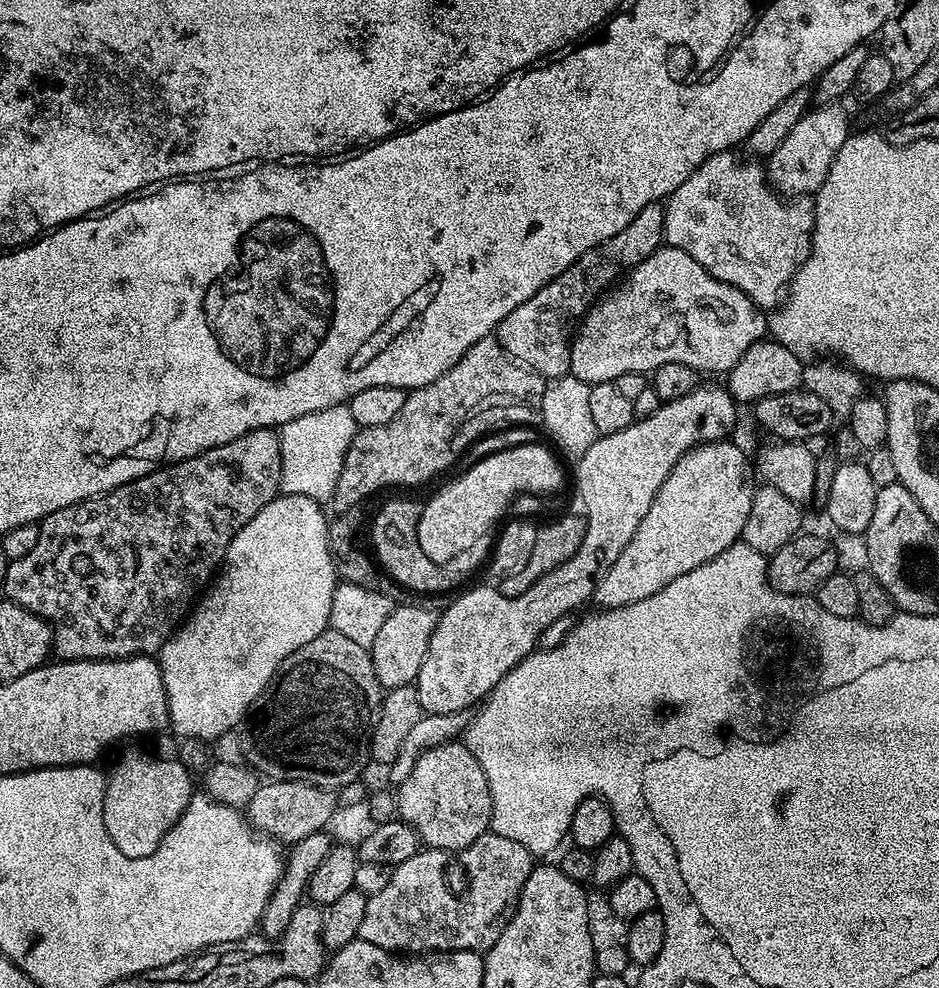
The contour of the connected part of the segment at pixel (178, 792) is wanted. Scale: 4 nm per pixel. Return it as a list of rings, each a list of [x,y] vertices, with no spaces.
[[[128,748],[105,779],[103,821],[106,832],[126,858],[149,857],[185,812],[193,795],[192,778],[182,763],[150,756],[138,748]]]

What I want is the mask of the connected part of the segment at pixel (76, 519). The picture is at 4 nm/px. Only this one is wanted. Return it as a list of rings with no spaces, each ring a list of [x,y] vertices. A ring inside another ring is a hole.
[[[259,428],[242,434],[242,438],[234,438],[234,442],[214,446],[194,458],[179,460],[176,464],[165,464],[150,475],[126,482],[114,490],[103,492],[101,496],[93,496],[90,500],[71,504],[62,510],[54,510],[54,514],[39,521],[38,543],[34,546],[34,550],[30,550],[26,558],[18,558],[9,563],[6,578],[2,582],[3,595],[51,624],[52,647],[60,660],[124,660],[128,656],[155,657],[160,647],[172,637],[178,625],[185,619],[198,593],[221,567],[230,542],[236,537],[238,530],[242,530],[242,526],[246,526],[246,522],[250,522],[250,518],[254,518],[254,514],[258,514],[258,510],[262,510],[262,506],[269,504],[280,492],[281,466],[279,431]]]

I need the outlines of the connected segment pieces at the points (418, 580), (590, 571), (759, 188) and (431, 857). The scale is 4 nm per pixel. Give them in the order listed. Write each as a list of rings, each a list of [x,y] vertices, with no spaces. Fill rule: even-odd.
[[[388,500],[376,512],[372,520],[371,551],[377,565],[392,580],[397,580],[404,588],[412,592],[425,592],[432,596],[435,592],[448,592],[451,588],[459,589],[460,583],[466,580],[465,573],[446,564],[434,562],[434,558],[426,558],[426,550],[418,542],[418,518],[422,504],[416,500]]]
[[[698,386],[686,394],[686,398],[661,403],[654,414],[633,420],[630,426],[626,426],[626,430],[618,430],[618,434],[600,436],[594,446],[590,446],[590,450],[586,450],[586,454],[575,461],[576,488],[584,495],[582,512],[587,517],[588,525],[582,544],[572,558],[538,578],[516,597],[508,597],[498,589],[477,586],[469,592],[461,591],[461,596],[445,612],[439,613],[434,634],[430,634],[430,646],[426,646],[426,658],[422,658],[422,670],[418,670],[414,685],[418,690],[420,707],[427,715],[429,712],[432,716],[452,716],[463,708],[471,709],[479,705],[494,690],[494,686],[502,682],[511,668],[537,651],[542,630],[546,630],[550,622],[558,622],[558,618],[575,613],[575,608],[592,600],[592,592],[600,577],[606,574],[606,570],[610,570],[610,566],[614,566],[614,562],[618,562],[618,554],[622,554],[622,550],[626,550],[626,542],[634,538],[638,522],[646,518],[650,502],[654,502],[662,482],[666,482],[678,458],[682,458],[682,454],[698,444],[725,439],[729,435],[728,431],[735,426],[738,404],[728,393],[727,387],[704,387]]]
[[[729,150],[727,152],[719,152],[713,156],[707,156],[702,162],[702,166],[698,166],[698,170],[694,170],[694,174],[690,174],[690,178],[686,178],[686,182],[682,182],[682,186],[678,186],[678,190],[674,190],[674,194],[668,197],[664,204],[664,239],[668,246],[677,247],[678,250],[684,250],[687,254],[690,254],[691,258],[694,258],[694,261],[704,267],[714,279],[720,279],[722,282],[736,287],[742,294],[748,295],[757,308],[772,310],[781,303],[788,285],[796,277],[796,271],[804,265],[806,258],[810,254],[816,205],[812,196],[785,198],[769,184],[765,169],[761,165],[759,168],[756,165],[759,163],[755,159],[743,158],[744,160],[739,160],[735,156],[736,154],[735,151]]]
[[[491,830],[482,834],[482,838],[474,838],[470,846],[466,846],[461,852],[443,852],[437,848],[425,847],[414,854],[414,858],[406,858],[406,862],[395,865],[390,874],[390,882],[386,882],[383,890],[378,890],[378,894],[368,897],[366,902],[366,914],[362,917],[362,924],[358,926],[358,937],[361,940],[370,942],[373,946],[382,946],[382,950],[397,954],[431,954],[434,952],[478,952],[487,953],[488,949],[498,942],[498,934],[510,922],[514,910],[518,906],[518,898],[522,894],[522,886],[526,886],[526,878],[530,878],[534,867],[534,857],[526,846],[521,846],[511,838],[502,838],[502,834]]]

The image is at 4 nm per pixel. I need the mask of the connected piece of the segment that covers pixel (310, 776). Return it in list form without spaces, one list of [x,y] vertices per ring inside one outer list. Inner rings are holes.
[[[326,630],[322,634],[318,634],[318,638],[314,638],[314,642],[306,642],[306,646],[302,646],[302,650],[294,650],[294,654],[290,654],[280,663],[278,670],[262,690],[262,694],[258,694],[258,698],[253,702],[252,707],[248,709],[248,715],[244,717],[242,727],[239,729],[244,759],[261,777],[268,780],[297,780],[298,782],[306,782],[329,790],[339,790],[347,784],[355,784],[361,779],[360,771],[363,770],[364,763],[369,763],[370,760],[372,731],[378,722],[381,699],[382,689],[378,678],[374,674],[371,651],[358,646],[353,639],[346,638],[343,634],[333,630]]]

